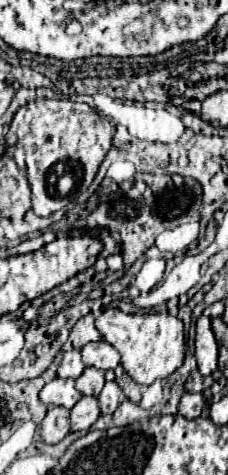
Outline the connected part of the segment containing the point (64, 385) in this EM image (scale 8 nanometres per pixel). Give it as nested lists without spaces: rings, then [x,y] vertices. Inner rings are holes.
[[[53,379],[49,381],[41,393],[39,399],[47,405],[61,405],[65,409],[71,409],[83,395],[75,389],[75,379]]]

